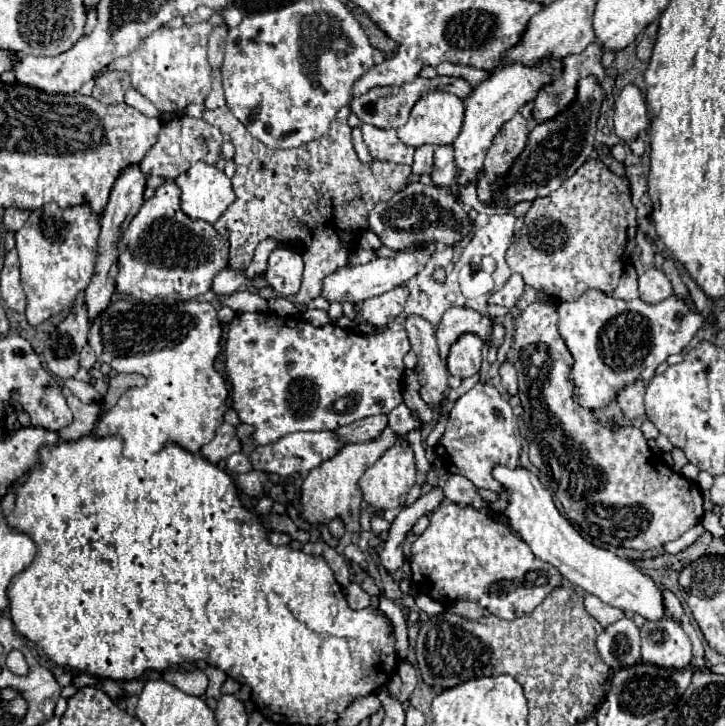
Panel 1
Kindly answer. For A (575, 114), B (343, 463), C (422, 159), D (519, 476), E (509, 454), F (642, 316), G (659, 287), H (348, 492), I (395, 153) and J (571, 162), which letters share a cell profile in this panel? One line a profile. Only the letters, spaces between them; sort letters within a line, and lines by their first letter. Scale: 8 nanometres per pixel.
A J
B H
C
D
E
F
G
I

